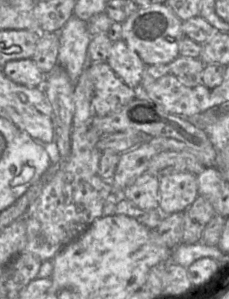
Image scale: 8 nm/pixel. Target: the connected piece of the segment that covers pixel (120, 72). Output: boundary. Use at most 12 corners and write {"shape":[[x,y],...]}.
{"shape":[[123,40],[113,42],[106,62],[137,89],[146,65]]}

